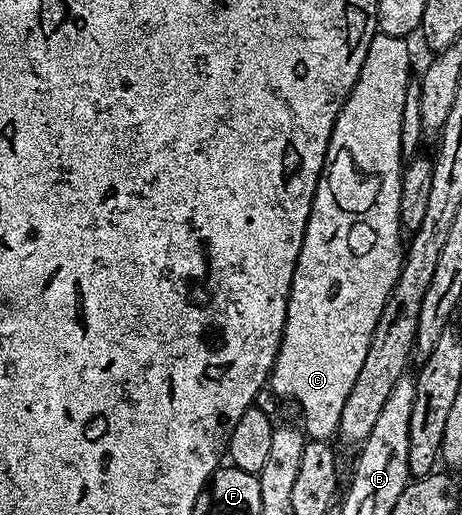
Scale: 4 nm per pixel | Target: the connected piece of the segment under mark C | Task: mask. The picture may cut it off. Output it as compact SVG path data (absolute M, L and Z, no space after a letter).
M380 32L374 34L359 80L335 120L311 204L303 248L299 248L299 260L291 280L281 347L267 386L279 397L294 398L301 405L301 414L305 417L304 433L313 440L329 440L336 435L339 416L343 416L343 404L359 376L359 368L363 368L363 359L367 356L383 304L387 304L401 275L403 231L399 220L399 196L403 159L399 132L403 100L411 80L409 44L404 38Z

